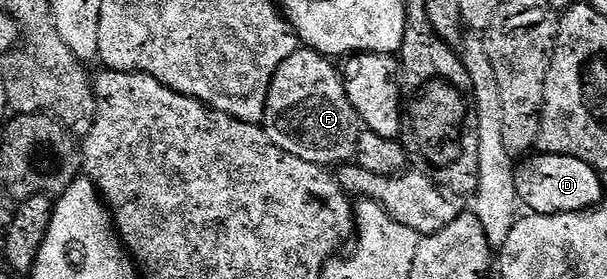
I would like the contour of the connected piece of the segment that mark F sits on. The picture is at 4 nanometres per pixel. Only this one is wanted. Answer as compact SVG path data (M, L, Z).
M298 49L279 65L275 77L269 85L265 98L265 117L263 130L273 144L303 161L311 161L322 165L344 165L356 156L357 142L363 130L359 113L351 105L347 97L345 80L342 72L333 68L334 60L312 49Z

